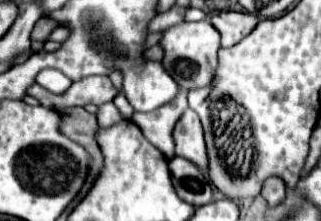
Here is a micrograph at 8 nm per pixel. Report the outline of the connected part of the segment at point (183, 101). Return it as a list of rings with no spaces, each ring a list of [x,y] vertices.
[[[179,91],[179,95],[171,103],[155,109],[151,113],[133,113],[131,121],[143,131],[143,135],[147,135],[147,139],[167,159],[173,159],[175,157],[173,129],[185,109],[187,109],[187,91]]]

